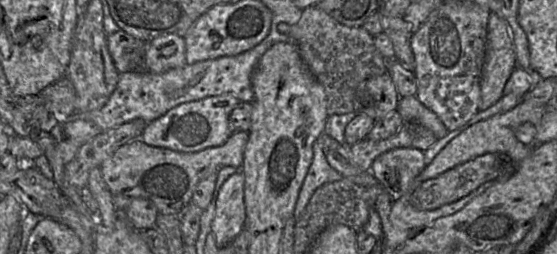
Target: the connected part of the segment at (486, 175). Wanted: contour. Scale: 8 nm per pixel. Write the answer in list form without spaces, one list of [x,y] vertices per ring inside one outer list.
[[[487,153],[428,179],[413,192],[410,204],[417,210],[429,211],[456,202],[488,181],[506,181],[517,170],[512,158],[506,153]]]

